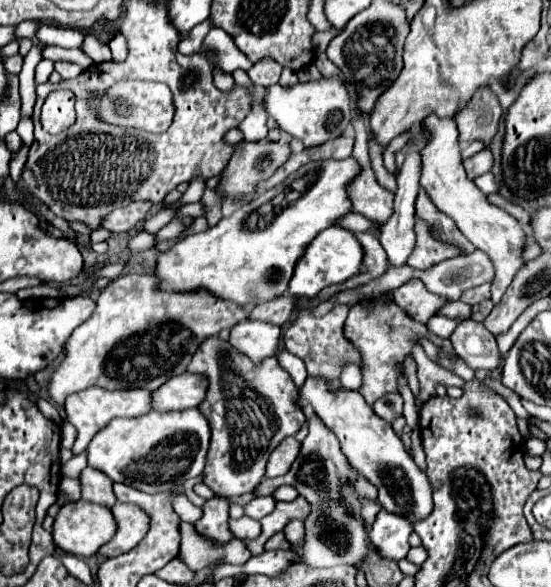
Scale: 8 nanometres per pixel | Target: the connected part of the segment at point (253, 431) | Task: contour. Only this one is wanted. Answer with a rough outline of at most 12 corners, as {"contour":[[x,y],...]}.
{"contour":[[220,337],[188,371],[208,377],[204,483],[220,497],[262,481],[298,433],[298,387],[276,357]]}

